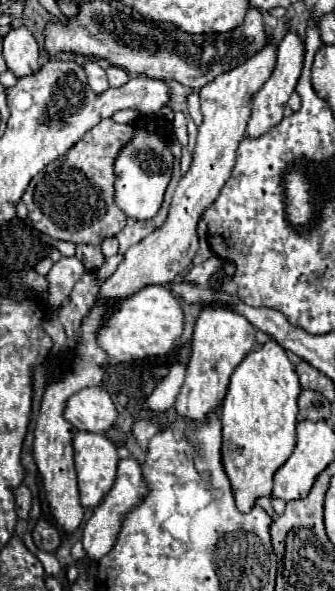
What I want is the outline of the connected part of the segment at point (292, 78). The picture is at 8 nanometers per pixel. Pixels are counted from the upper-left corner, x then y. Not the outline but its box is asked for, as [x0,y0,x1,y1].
[245,31,305,137]

